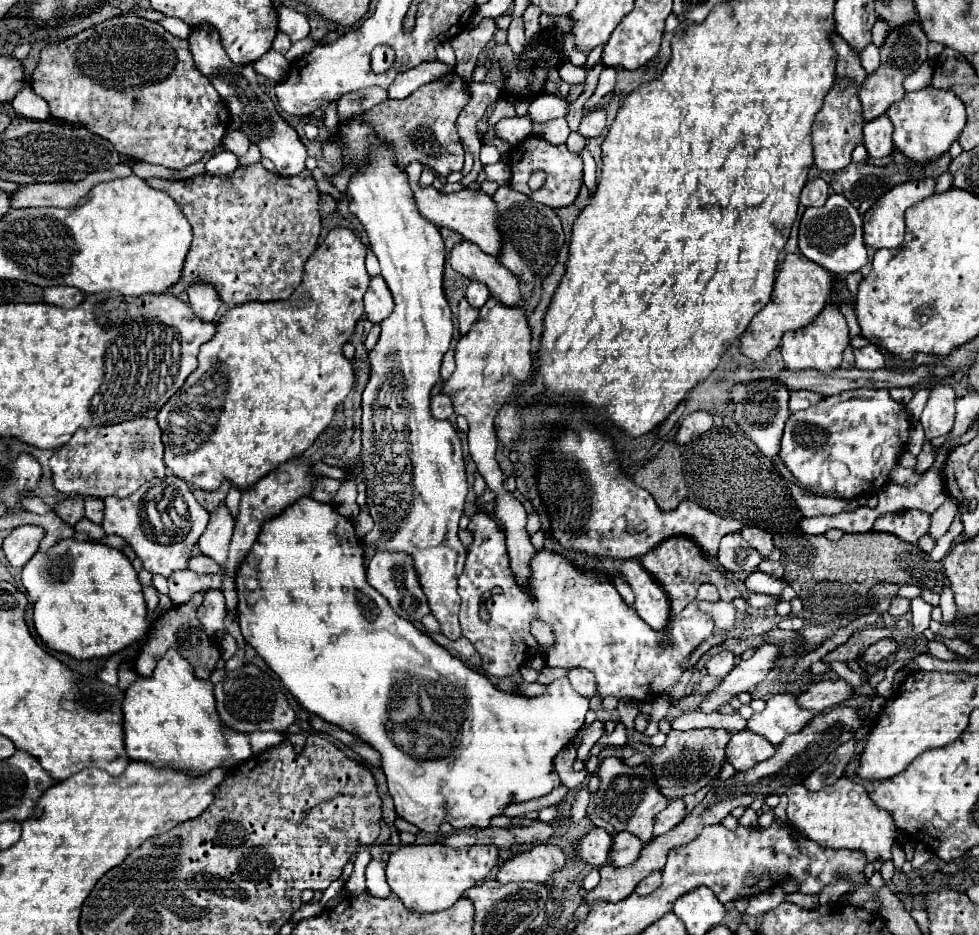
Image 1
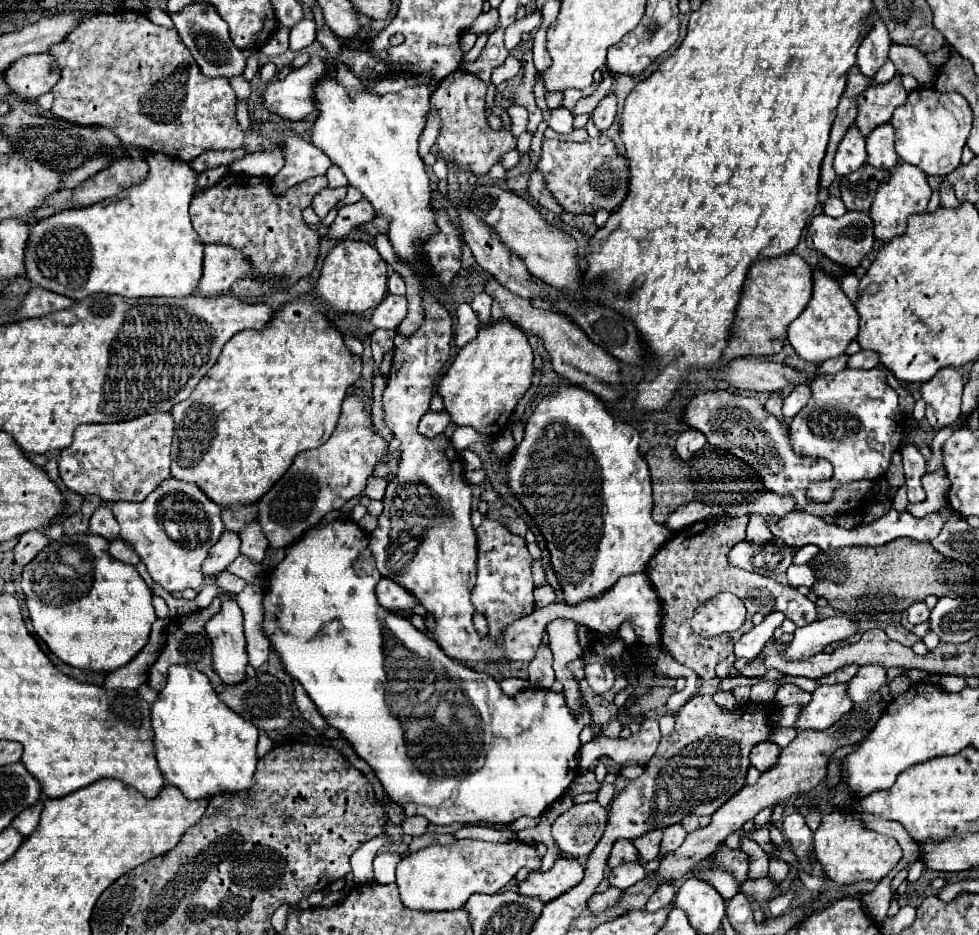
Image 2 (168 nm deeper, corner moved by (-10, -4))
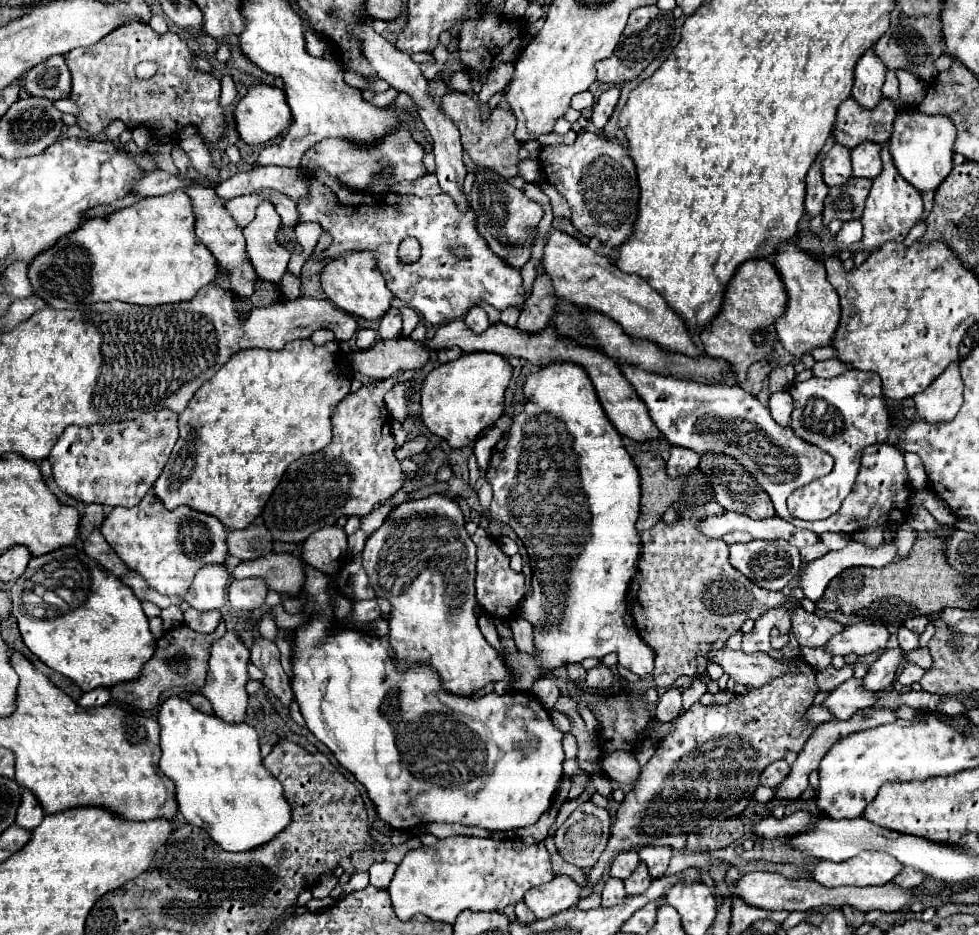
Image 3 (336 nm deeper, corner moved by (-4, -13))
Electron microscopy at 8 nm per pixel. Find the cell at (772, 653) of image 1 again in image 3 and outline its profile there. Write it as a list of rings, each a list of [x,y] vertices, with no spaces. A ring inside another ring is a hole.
[[[856,623],[848,625],[842,633],[834,635],[828,643],[826,649],[830,649],[834,655],[870,655],[878,649],[886,649],[888,645],[888,629],[884,625],[876,623]]]

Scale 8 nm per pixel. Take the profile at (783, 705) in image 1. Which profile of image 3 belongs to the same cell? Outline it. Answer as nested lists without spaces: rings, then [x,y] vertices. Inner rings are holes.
[[[850,677],[844,681],[838,689],[830,693],[830,697],[824,701],[824,705],[834,713],[836,719],[850,719],[858,709],[872,707],[880,695],[868,693],[862,685],[862,679]]]

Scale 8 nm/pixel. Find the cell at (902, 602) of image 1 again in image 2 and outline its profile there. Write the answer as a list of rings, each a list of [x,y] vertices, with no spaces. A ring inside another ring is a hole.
[[[914,602],[906,612],[908,612],[908,622],[914,624],[914,626],[930,618],[930,610],[926,608],[924,602]]]

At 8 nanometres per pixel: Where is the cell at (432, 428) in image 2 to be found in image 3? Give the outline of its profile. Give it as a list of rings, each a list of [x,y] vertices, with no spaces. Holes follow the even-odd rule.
[[[418,435],[418,437],[414,437],[414,439],[406,441],[404,445],[396,447],[396,449],[394,449],[394,455],[396,455],[398,459],[408,459],[408,457],[414,457],[414,455],[418,455],[418,453],[422,453],[422,451],[424,451],[426,443],[428,443],[428,439],[426,439],[424,435]]]

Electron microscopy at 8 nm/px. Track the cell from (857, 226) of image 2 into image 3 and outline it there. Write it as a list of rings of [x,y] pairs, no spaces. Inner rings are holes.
[[[860,220],[848,221],[844,223],[844,227],[840,229],[840,233],[836,235],[836,243],[840,247],[848,247],[848,245],[854,245],[862,239],[862,223]]]

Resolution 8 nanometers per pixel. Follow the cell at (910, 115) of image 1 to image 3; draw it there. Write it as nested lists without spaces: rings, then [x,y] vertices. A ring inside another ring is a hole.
[[[908,109],[896,115],[894,131],[888,145],[890,145],[890,153],[896,169],[900,169],[900,175],[908,183],[912,183],[920,193],[926,193],[926,191],[936,191],[938,185],[952,171],[954,139],[956,139],[956,129],[952,127],[952,121],[948,117],[924,115],[924,113],[918,113],[916,109]]]

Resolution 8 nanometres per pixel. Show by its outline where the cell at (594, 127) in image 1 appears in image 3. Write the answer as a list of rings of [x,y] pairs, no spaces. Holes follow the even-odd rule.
[[[614,85],[614,87],[608,89],[608,91],[604,91],[604,93],[598,97],[598,101],[596,101],[594,109],[592,109],[592,123],[594,123],[596,129],[602,129],[602,127],[608,123],[614,107],[616,107],[616,103],[618,103],[618,97],[620,97],[620,87],[618,87],[618,85]]]

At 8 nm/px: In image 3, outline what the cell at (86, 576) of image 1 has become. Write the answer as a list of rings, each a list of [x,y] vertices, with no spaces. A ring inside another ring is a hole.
[[[62,547],[44,557],[32,557],[24,575],[12,585],[10,597],[12,615],[18,621],[18,629],[26,647],[50,669],[70,677],[82,691],[92,691],[96,687],[114,687],[118,683],[140,679],[144,665],[154,655],[154,637],[148,629],[148,617],[144,615],[138,597],[120,579],[112,577],[112,573],[108,573],[106,569],[100,569],[96,561],[88,559],[84,549],[80,547]],[[52,577],[74,579],[74,587],[72,591],[68,591],[70,595],[62,591],[60,597],[56,593],[58,587],[54,585]],[[36,585],[48,585],[48,591],[44,595],[38,595],[34,591]]]

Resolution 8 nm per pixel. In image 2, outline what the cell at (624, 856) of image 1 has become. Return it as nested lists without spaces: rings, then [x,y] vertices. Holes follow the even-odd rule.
[[[634,862],[634,864],[622,864],[618,868],[614,868],[608,876],[610,884],[620,888],[620,890],[626,890],[630,886],[634,886],[638,880],[644,880],[646,878],[646,870],[642,868],[640,862]]]

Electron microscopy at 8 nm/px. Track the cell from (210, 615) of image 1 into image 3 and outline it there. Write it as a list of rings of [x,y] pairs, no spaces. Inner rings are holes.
[[[228,631],[220,641],[216,641],[212,645],[208,679],[206,679],[206,685],[200,691],[212,703],[214,715],[218,715],[222,721],[242,723],[244,717],[246,717],[246,703],[248,703],[248,693],[246,693],[248,661],[250,661],[248,647],[232,631]]]

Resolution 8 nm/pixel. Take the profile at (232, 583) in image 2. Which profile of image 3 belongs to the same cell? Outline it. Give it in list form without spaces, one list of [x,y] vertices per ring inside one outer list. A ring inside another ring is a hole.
[[[258,577],[240,579],[230,585],[228,601],[234,609],[254,611],[264,605],[268,591],[270,591],[270,587],[268,587],[268,583],[264,583],[264,579],[258,579]]]

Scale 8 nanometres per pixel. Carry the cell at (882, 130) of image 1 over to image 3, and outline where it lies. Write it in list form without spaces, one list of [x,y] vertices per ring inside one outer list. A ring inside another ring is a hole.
[[[862,143],[856,149],[852,149],[852,175],[854,177],[866,177],[874,179],[882,171],[882,161],[880,161],[880,145],[874,143]]]

